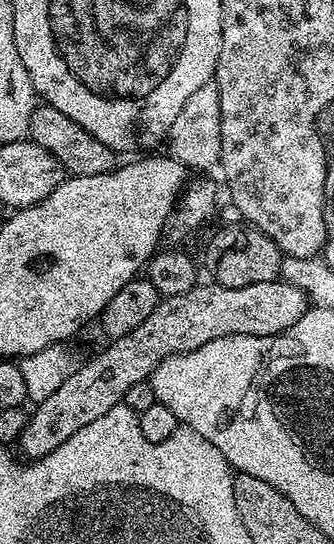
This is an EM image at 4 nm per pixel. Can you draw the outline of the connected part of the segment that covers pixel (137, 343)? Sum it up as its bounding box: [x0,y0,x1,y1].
[19,279,311,459]

